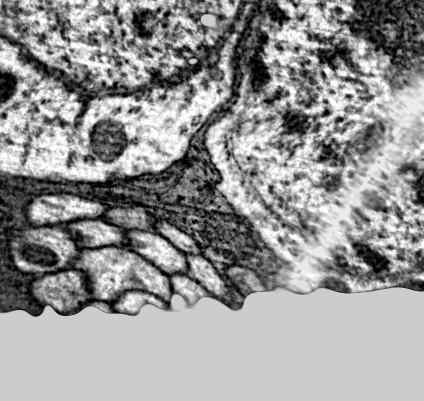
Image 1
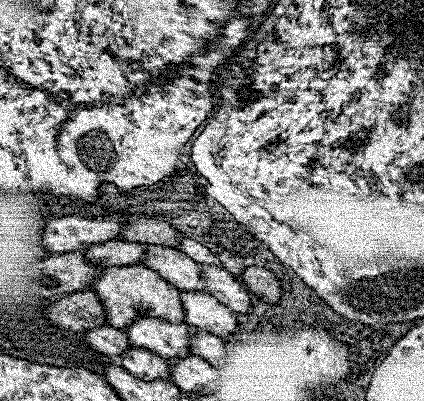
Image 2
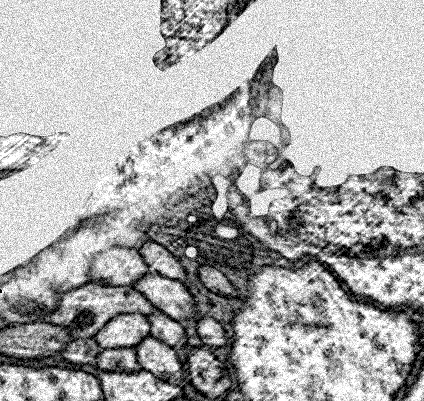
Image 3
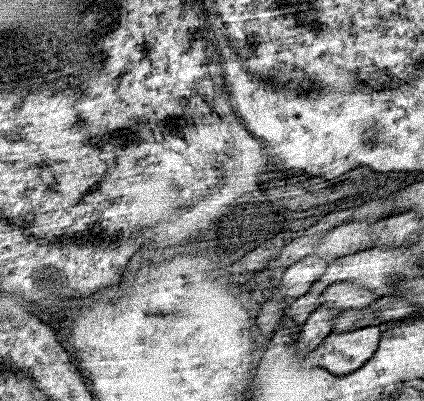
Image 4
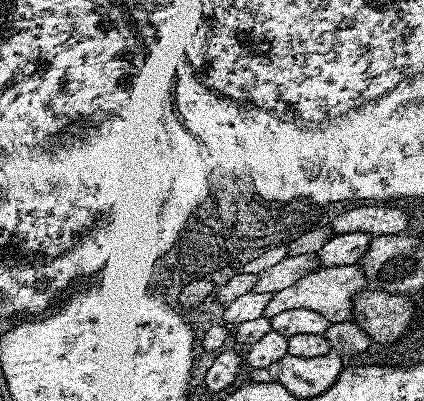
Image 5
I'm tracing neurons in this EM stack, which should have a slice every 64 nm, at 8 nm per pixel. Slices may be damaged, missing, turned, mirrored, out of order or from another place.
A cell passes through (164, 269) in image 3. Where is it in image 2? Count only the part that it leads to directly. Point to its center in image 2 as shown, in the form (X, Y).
(220, 284)

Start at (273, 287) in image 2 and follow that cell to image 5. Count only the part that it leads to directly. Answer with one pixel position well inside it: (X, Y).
(194, 294)

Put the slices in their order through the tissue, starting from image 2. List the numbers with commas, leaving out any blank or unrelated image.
2, 1, 5, 4, 3

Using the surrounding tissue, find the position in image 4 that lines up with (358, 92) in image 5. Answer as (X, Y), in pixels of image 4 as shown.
(410, 51)

